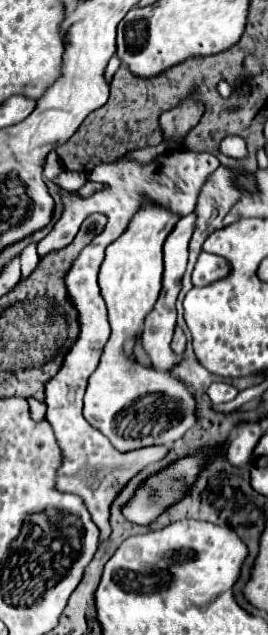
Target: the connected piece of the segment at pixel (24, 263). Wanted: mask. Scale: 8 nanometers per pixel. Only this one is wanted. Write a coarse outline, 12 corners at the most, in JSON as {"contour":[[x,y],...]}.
{"contour":[[37,244],[25,246],[21,252],[23,278],[33,272],[39,256]]}

